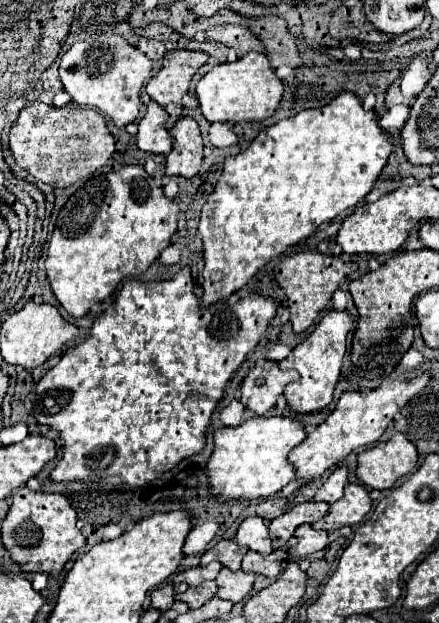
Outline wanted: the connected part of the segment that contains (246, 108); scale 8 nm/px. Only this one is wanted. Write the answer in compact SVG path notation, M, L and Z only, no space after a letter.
M251 51L241 59L237 59L235 63L215 65L207 75L201 77L195 91L201 113L209 123L215 121L243 123L243 121L263 121L271 117L281 101L283 83L271 69L267 55Z

